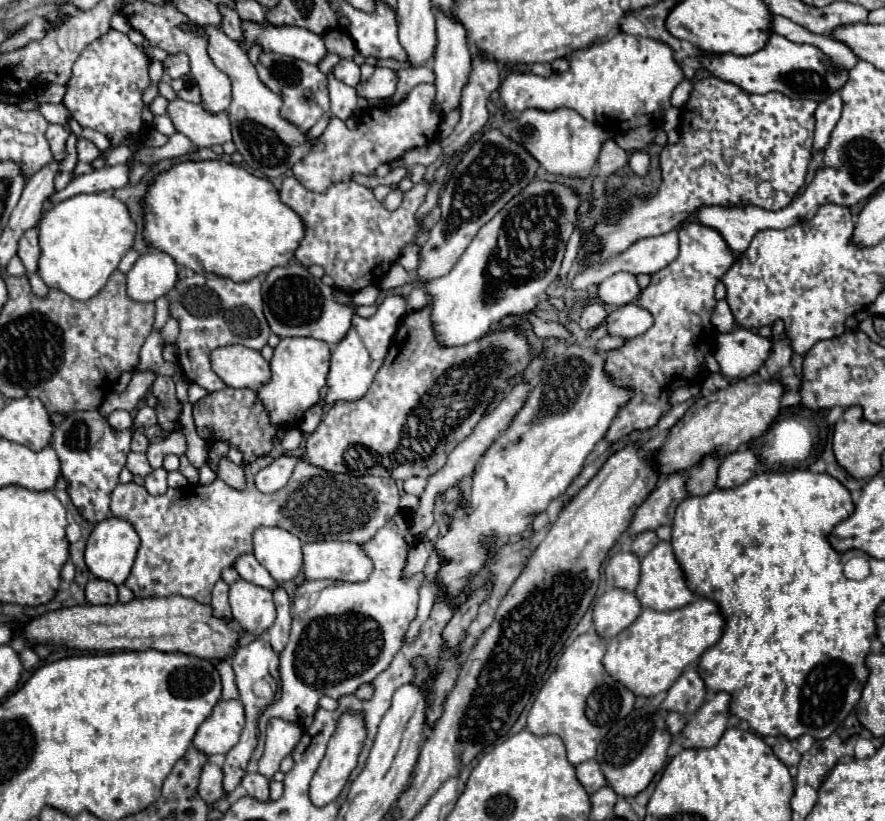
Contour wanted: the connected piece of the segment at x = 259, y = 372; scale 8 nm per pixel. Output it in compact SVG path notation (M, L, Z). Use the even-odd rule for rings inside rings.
M242 345L220 347L212 353L214 373L234 389L258 389L270 381L268 361Z

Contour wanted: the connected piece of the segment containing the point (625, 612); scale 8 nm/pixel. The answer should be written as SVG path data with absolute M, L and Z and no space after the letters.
M610 587L594 605L594 625L598 635L616 637L636 621L640 611L642 605L632 591Z

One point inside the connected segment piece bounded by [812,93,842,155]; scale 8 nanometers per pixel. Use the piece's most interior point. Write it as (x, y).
(828, 111)

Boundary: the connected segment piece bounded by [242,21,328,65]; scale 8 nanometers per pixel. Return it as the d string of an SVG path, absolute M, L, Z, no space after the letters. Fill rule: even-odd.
M250 21L242 23L244 29L244 49L250 49L254 43L262 45L262 51L272 51L302 59L306 63L318 65L326 55L326 47L320 35L314 35L298 27L274 27L274 25L256 25Z

